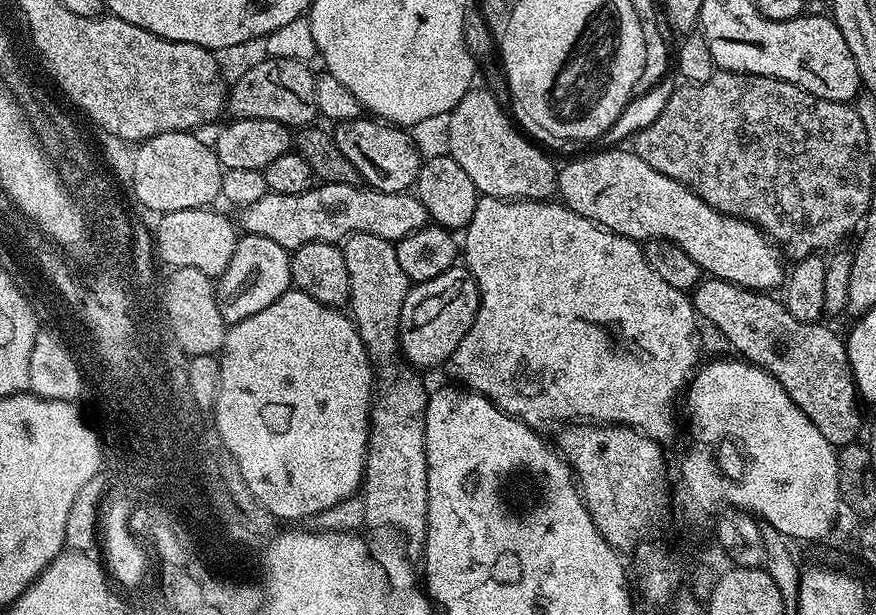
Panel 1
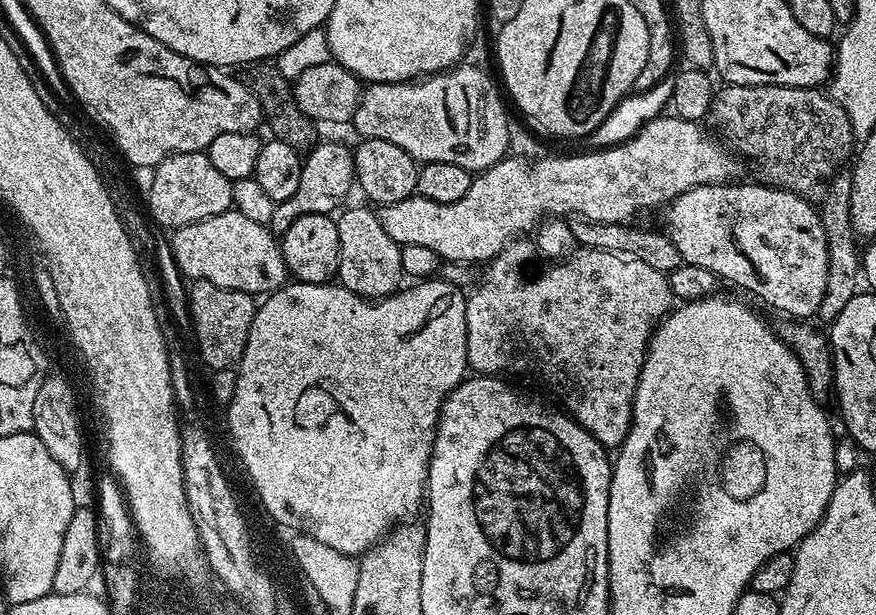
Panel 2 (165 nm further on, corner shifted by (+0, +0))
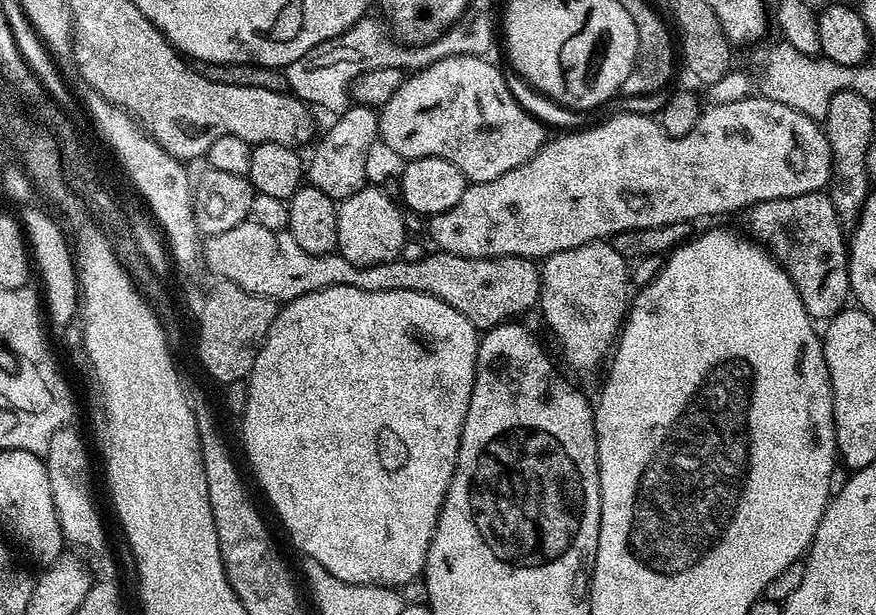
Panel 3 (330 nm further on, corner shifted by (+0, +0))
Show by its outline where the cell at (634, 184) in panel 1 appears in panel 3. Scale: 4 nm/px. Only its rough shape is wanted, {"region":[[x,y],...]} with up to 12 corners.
{"region":[[819,191],[752,205],[751,235],[816,322],[850,300],[846,229]]}

